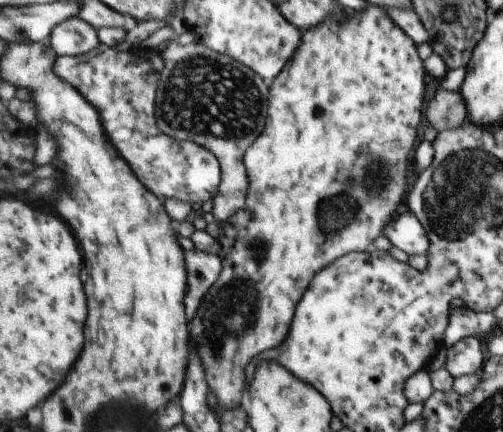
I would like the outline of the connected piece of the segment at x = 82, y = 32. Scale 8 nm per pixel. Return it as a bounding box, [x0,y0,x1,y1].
[48,16,100,56]

